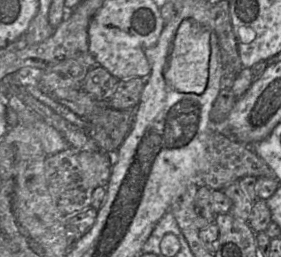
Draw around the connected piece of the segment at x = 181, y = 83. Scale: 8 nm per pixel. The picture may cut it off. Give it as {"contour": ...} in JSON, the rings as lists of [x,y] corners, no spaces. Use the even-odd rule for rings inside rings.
{"contour":[[[182,20],[173,35],[172,53],[169,67],[165,72],[166,83],[182,93],[202,94],[207,86],[210,58],[210,32],[197,21]]]}

